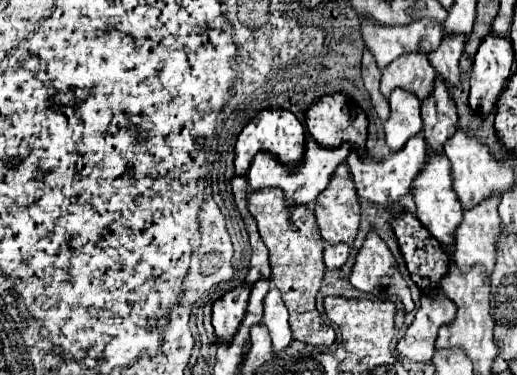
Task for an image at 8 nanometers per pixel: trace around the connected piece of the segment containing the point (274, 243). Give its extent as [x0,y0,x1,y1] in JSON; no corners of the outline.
[249,188,335,346]

